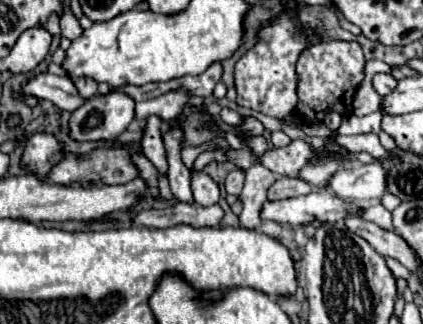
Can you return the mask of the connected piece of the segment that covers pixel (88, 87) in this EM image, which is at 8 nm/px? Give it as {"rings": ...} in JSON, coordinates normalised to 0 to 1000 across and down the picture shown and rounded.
{"rings":[[[187,241],[187,247],[177,247],[177,265],[182,265],[187,296],[196,309],[210,309],[210,302],[220,302],[229,290],[229,253],[215,247],[215,241]]]}

